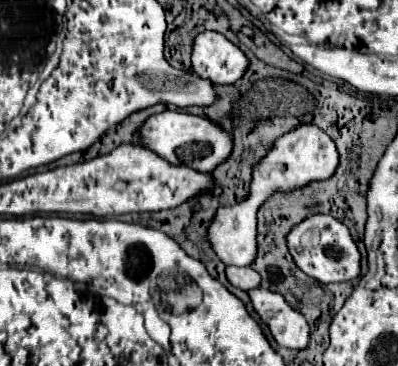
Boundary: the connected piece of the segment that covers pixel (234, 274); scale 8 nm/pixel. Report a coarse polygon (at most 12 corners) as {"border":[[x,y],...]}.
{"border":[[227,267],[227,279],[245,291],[261,287],[251,267]]}

